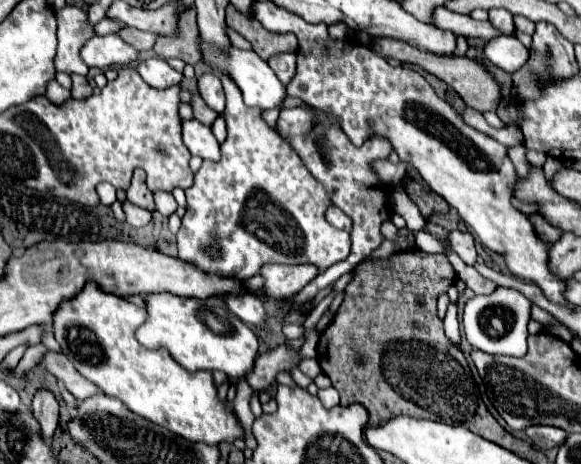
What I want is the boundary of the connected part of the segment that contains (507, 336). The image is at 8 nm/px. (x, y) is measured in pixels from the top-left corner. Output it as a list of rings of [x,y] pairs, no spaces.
[[[496,287],[496,291],[490,295],[476,295],[464,307],[464,333],[468,343],[484,353],[492,353],[492,355],[508,353],[512,357],[524,357],[530,309],[532,303],[516,289]]]

